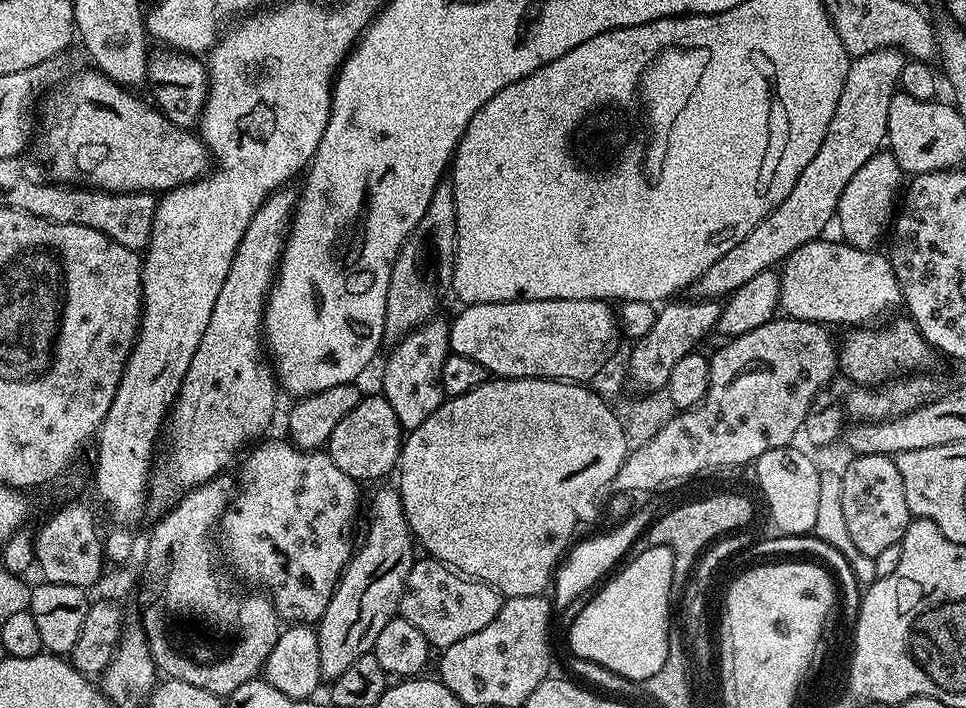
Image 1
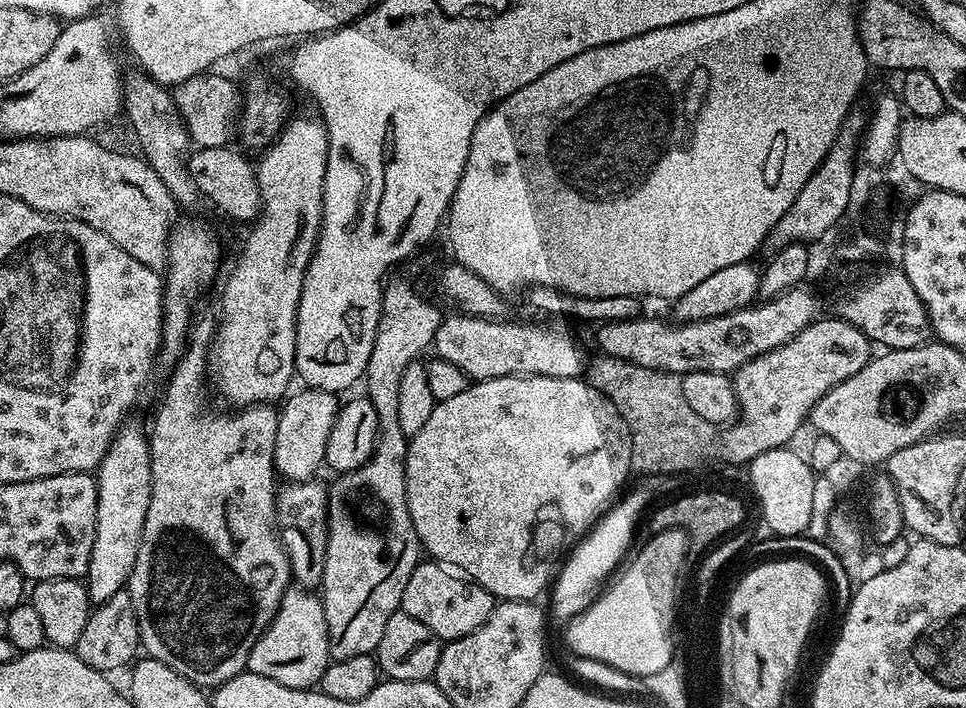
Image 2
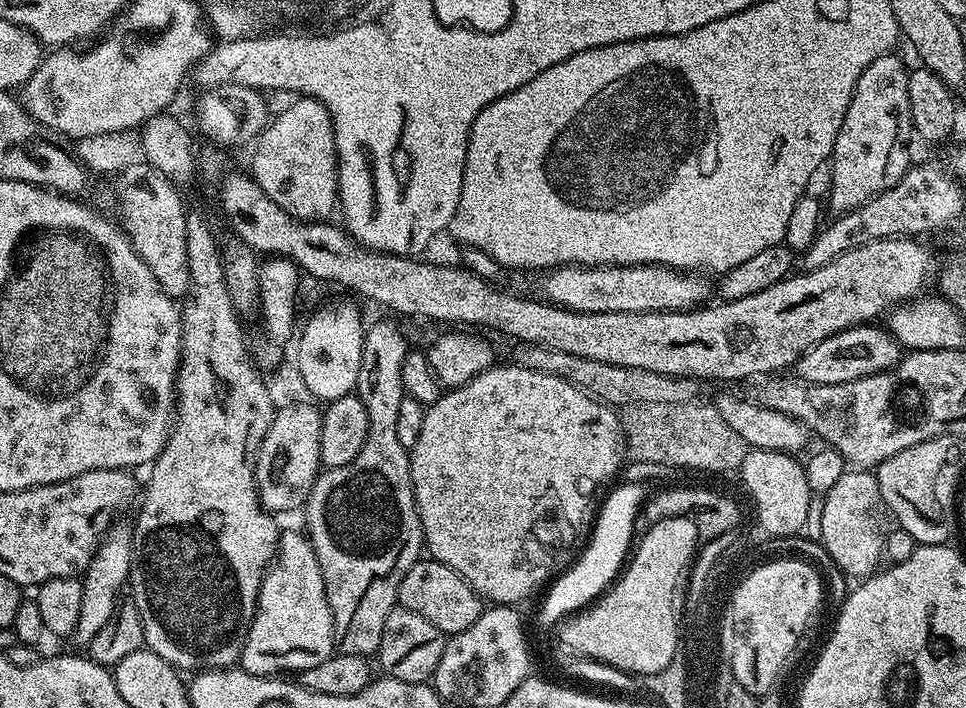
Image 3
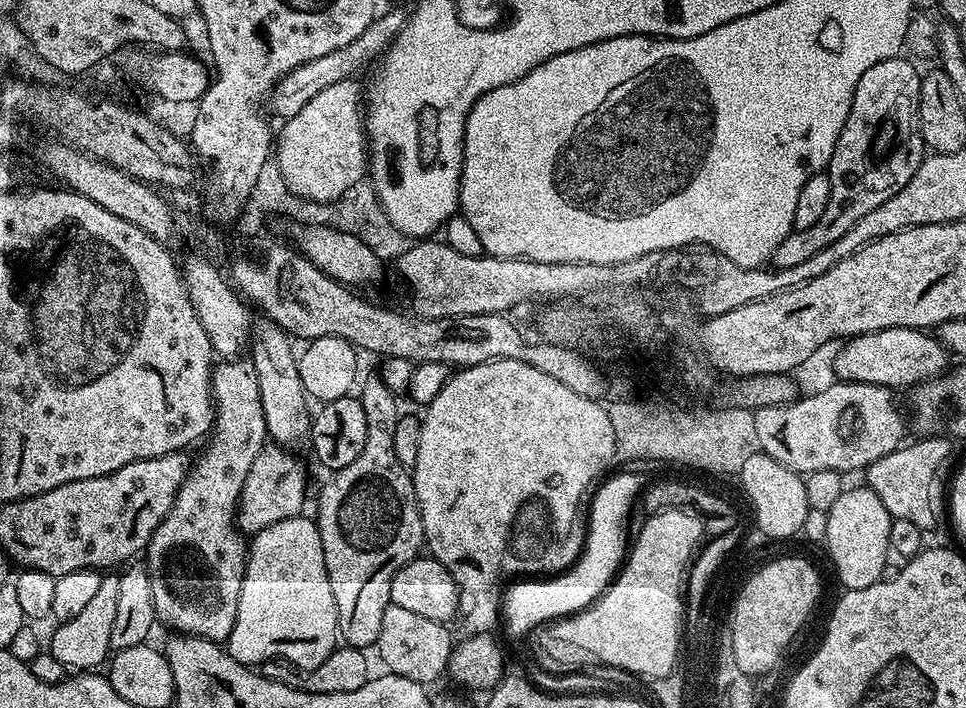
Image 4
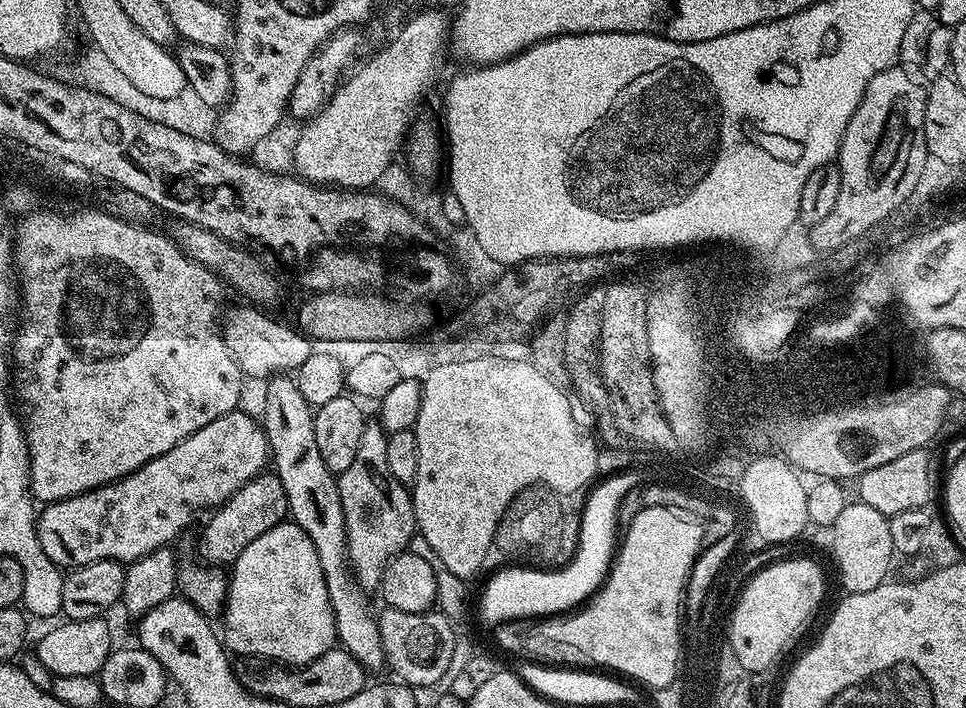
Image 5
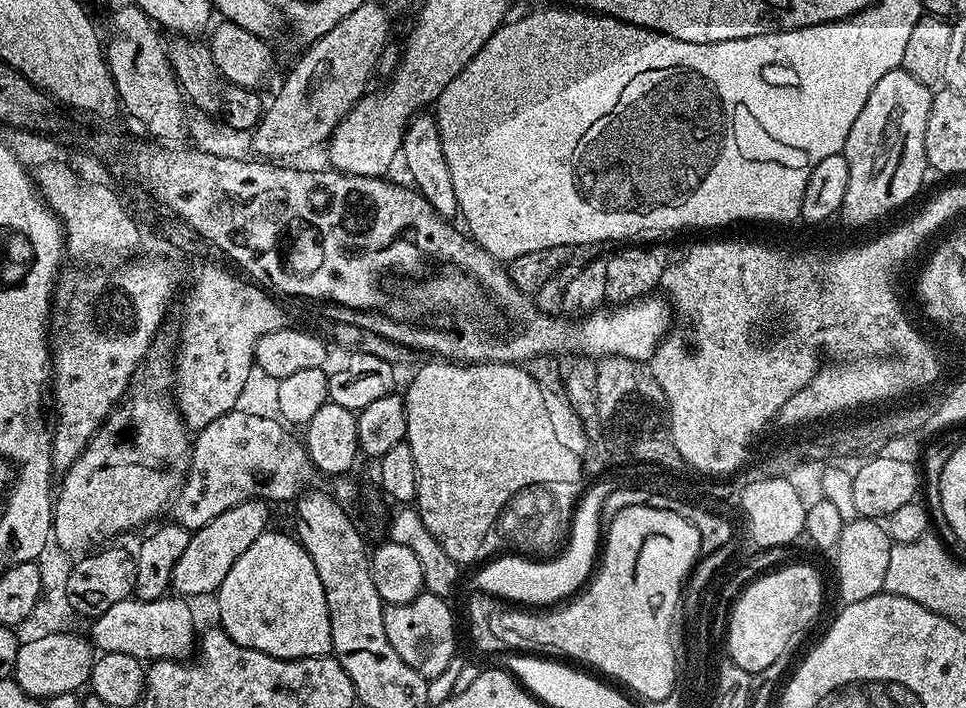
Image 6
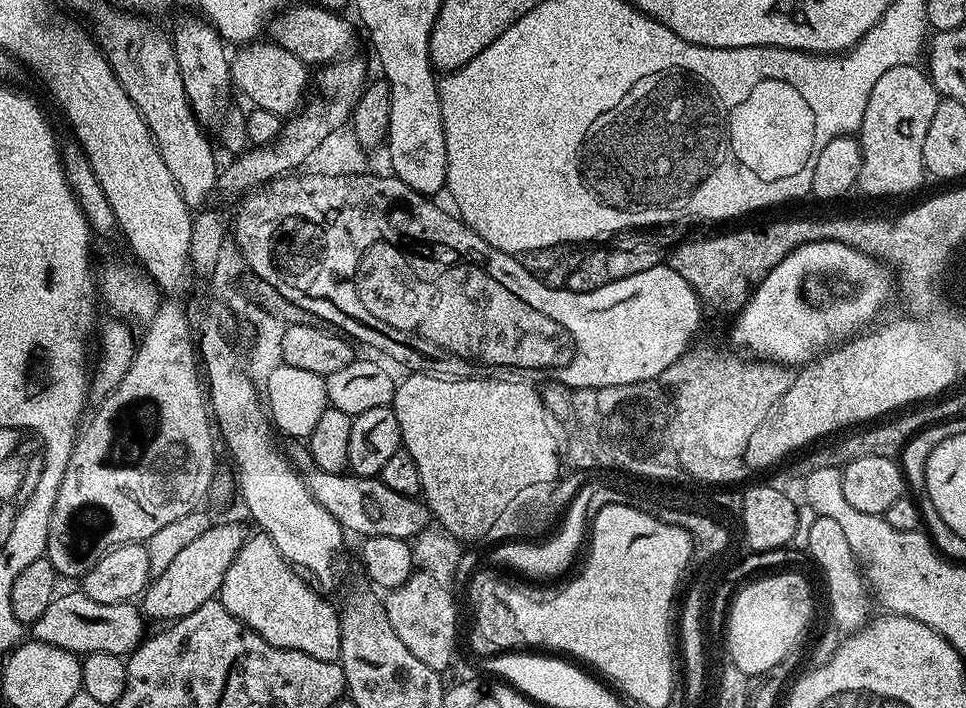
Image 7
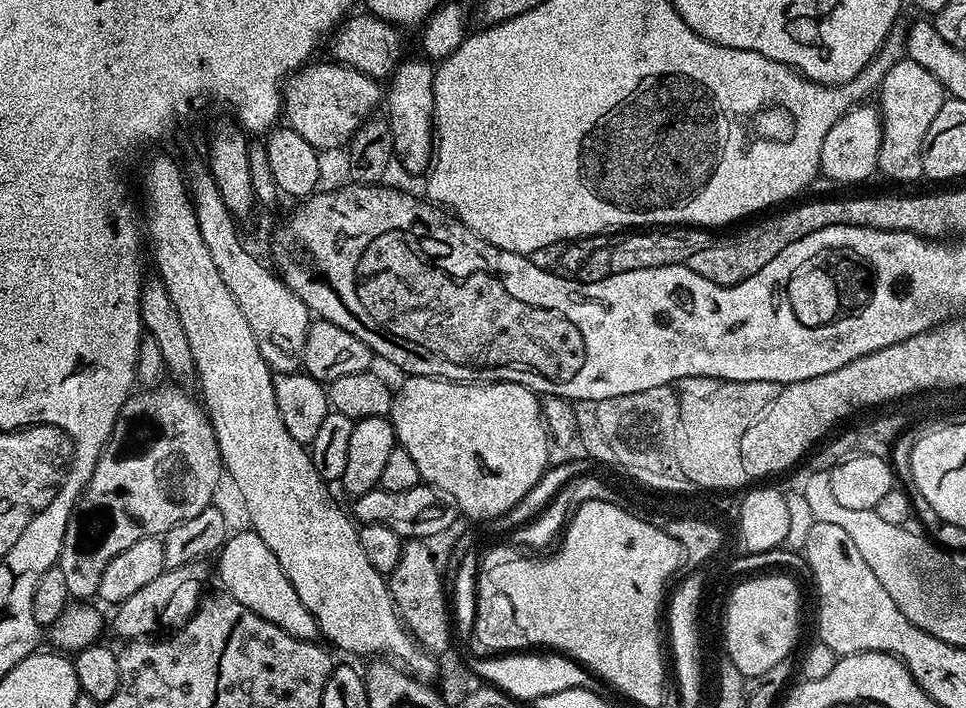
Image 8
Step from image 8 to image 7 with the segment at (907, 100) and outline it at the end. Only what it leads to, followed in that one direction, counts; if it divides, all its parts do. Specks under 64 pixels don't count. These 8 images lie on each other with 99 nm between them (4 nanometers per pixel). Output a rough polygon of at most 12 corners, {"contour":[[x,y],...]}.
{"contour":[[916,64],[878,78],[862,114],[859,191],[926,180],[940,93]]}

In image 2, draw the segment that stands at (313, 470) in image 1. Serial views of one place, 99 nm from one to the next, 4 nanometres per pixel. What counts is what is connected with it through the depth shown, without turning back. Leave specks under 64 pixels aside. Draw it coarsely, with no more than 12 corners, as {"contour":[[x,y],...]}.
{"contour":[[293,480],[276,493],[276,526],[295,583],[324,579],[328,488]]}

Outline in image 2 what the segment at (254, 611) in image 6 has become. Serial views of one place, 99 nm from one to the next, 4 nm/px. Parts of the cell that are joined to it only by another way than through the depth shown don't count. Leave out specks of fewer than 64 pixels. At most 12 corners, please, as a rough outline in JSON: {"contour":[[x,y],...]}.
{"contour":[[289,587],[247,671],[312,690],[329,663],[323,599]]}

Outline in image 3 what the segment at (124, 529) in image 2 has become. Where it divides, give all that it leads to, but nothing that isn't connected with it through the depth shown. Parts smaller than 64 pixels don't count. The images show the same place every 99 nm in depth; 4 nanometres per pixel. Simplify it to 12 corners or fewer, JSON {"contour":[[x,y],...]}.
{"contour":[[109,527],[82,573],[71,634],[86,646],[132,574],[132,530]]}

